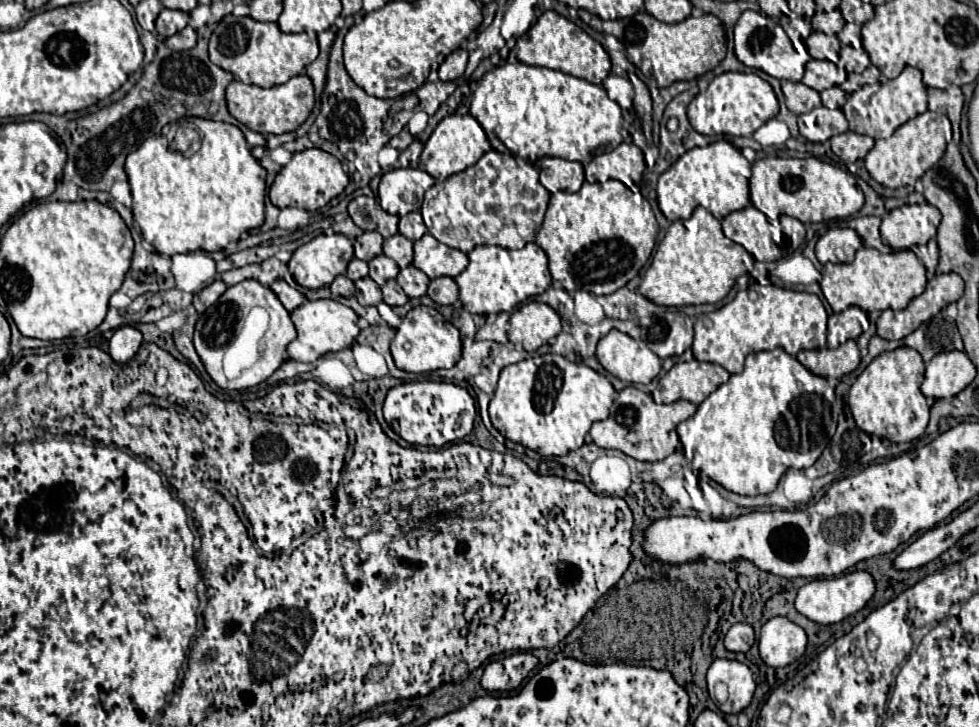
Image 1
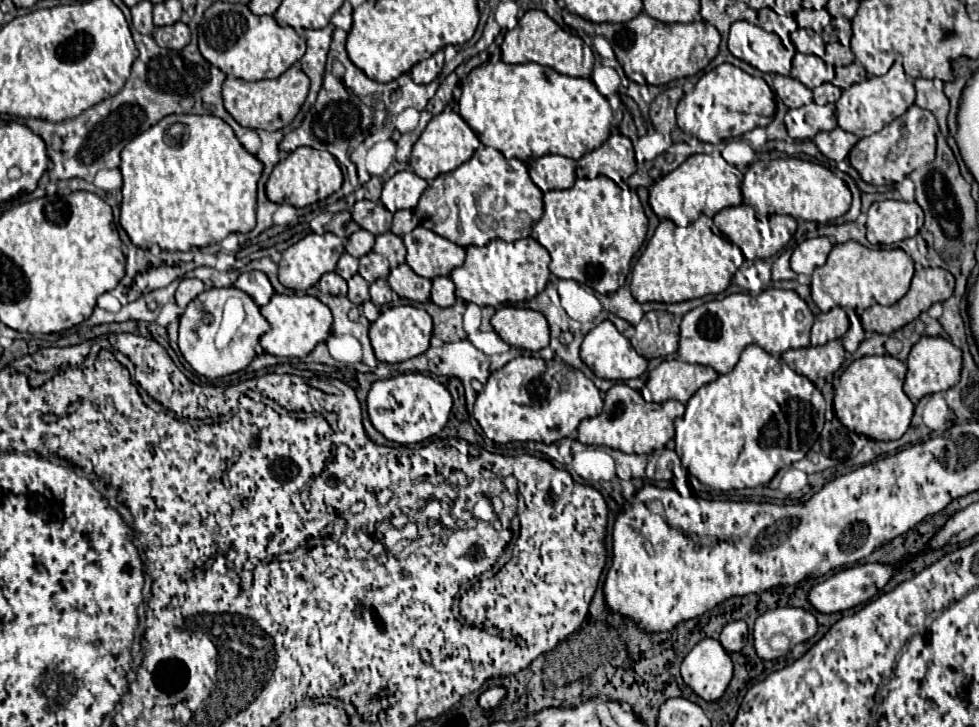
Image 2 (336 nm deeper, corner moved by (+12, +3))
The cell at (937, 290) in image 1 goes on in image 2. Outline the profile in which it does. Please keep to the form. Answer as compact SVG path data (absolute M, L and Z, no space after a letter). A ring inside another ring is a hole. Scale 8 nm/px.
M916 268L916 274L912 278L912 286L906 292L904 298L900 298L892 306L870 306L862 314L862 328L868 332L878 332L878 334L892 334L894 330L906 326L914 318L920 316L920 312L926 312L934 302L944 302L952 296L954 290L954 276L948 270L942 268Z

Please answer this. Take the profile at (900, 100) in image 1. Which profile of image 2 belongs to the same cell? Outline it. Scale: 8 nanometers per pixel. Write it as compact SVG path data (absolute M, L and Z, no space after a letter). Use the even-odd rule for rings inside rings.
M894 62L894 66L884 76L872 76L872 78L860 82L860 84L854 84L842 92L840 100L836 102L838 126L846 132L856 134L858 138L870 136L874 132L880 132L894 118L902 116L915 103L915 98L914 82L906 76L902 64Z

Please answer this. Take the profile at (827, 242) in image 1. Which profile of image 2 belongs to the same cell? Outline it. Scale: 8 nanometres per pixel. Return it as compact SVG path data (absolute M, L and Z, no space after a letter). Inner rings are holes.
M812 238L812 240L804 240L790 258L790 266L796 274L806 274L812 276L814 268L824 266L828 254L832 250L832 244L828 238Z

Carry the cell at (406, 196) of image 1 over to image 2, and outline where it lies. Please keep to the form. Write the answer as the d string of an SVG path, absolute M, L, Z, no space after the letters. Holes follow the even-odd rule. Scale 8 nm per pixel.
M410 170L398 172L394 174L382 190L382 204L390 210L390 212L398 212L398 210L414 210L422 192L426 190L426 180L416 176Z

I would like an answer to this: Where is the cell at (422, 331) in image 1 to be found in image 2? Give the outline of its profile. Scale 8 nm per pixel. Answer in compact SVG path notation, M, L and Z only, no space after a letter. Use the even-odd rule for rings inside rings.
M398 306L398 308L388 308L384 310L376 322L370 324L370 342L374 348L374 354L380 362L396 364L410 360L430 346L430 336L432 336L432 318L424 308L416 306Z

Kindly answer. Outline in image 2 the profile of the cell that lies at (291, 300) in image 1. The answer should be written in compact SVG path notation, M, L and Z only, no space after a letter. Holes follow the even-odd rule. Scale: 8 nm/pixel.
M244 272L238 276L238 280L234 282L236 288L240 288L242 292L246 292L258 306L264 306L268 304L268 300L272 298L274 294L274 288L268 280L268 276L264 272Z

